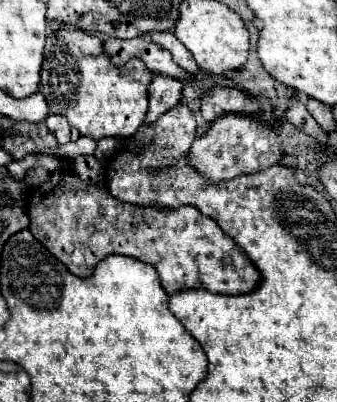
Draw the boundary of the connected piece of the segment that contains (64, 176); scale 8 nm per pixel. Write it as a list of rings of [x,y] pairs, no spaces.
[[[60,168],[48,176],[46,182],[28,192],[28,230],[42,242],[72,274],[90,276],[94,266],[108,254],[124,254],[152,264],[162,280],[162,288],[172,294],[182,288],[204,288],[216,294],[246,294],[258,284],[258,270],[244,256],[244,252],[228,238],[220,226],[204,216],[196,206],[182,208],[144,208],[116,200],[106,186],[86,184],[70,168]]]

